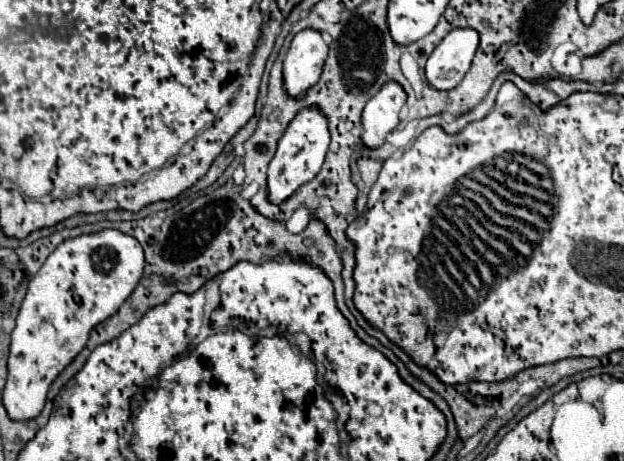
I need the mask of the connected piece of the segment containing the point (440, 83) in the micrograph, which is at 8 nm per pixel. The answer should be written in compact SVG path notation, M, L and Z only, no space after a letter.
M473 28L451 30L427 60L425 76L437 90L455 88L467 74L479 48L479 34Z

